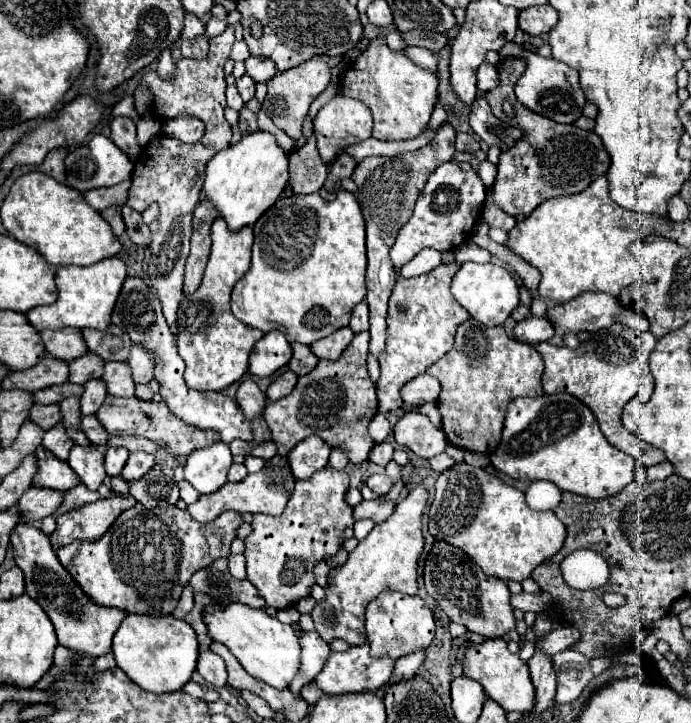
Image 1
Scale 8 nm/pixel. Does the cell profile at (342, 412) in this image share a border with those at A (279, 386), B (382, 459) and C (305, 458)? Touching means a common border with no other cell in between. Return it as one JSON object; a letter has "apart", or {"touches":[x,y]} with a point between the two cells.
{"A":{"touches":[285,395]},"B":{"touches":[369,452]},"C":{"touches":[308,437]}}

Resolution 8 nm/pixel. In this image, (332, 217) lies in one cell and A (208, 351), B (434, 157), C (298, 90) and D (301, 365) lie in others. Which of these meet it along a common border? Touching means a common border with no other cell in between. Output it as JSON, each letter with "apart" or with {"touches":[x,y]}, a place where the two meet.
{"A":{"touches":[235,284]},"B":{"touches":[365,244]},"C":"apart","D":{"touches":[301,343]}}

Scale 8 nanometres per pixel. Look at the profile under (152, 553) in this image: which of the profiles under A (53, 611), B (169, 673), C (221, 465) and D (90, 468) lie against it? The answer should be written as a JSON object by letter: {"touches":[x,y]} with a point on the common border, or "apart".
{"A":{"touches":[83,590]},"B":{"touches":[148,614]},"C":"apart","D":"apart"}

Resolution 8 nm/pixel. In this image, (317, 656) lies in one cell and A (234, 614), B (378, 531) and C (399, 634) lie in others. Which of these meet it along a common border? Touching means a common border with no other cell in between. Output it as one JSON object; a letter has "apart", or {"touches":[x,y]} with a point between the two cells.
{"A":{"touches":[298,659]},"B":{"touches":[321,638]},"C":"apart"}

